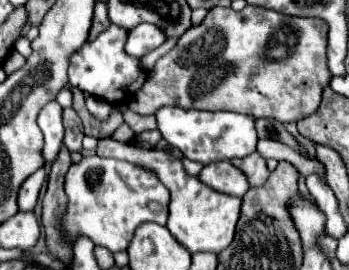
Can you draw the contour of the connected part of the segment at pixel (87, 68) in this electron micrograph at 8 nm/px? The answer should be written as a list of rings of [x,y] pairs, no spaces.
[[[110,24],[96,40],[88,40],[84,46],[80,46],[70,56],[70,66],[68,66],[70,86],[82,92],[88,92],[90,96],[102,98],[110,104],[126,104],[132,98],[132,94],[136,94],[136,90],[144,86],[148,78],[146,68],[142,66],[142,60],[126,54],[124,50],[126,38],[128,38],[126,28]]]

